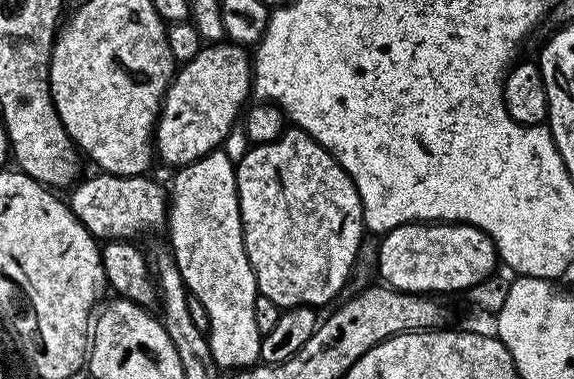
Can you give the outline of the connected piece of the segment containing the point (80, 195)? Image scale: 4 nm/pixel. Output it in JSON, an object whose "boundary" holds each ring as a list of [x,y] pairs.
{"boundary":[[[96,174],[97,176],[93,176],[90,178],[90,180],[85,180],[82,182],[81,185],[78,186],[77,189],[73,192],[73,197],[68,197],[67,203],[70,208],[73,209],[74,216],[77,217],[78,220],[81,221],[81,225],[85,229],[87,229],[88,232],[93,235],[95,238],[102,238],[101,236],[109,236],[105,237],[108,238],[110,241],[113,242],[121,242],[124,241],[126,238],[137,238],[133,236],[145,236],[148,234],[148,232],[157,232],[160,230],[161,227],[166,227],[167,224],[167,217],[170,215],[171,212],[171,204],[170,201],[167,199],[167,188],[165,185],[165,188],[163,185],[160,184],[157,180],[149,180],[150,177],[148,175],[143,176],[127,176],[127,177],[119,177],[119,176],[110,176],[108,174]]]}

